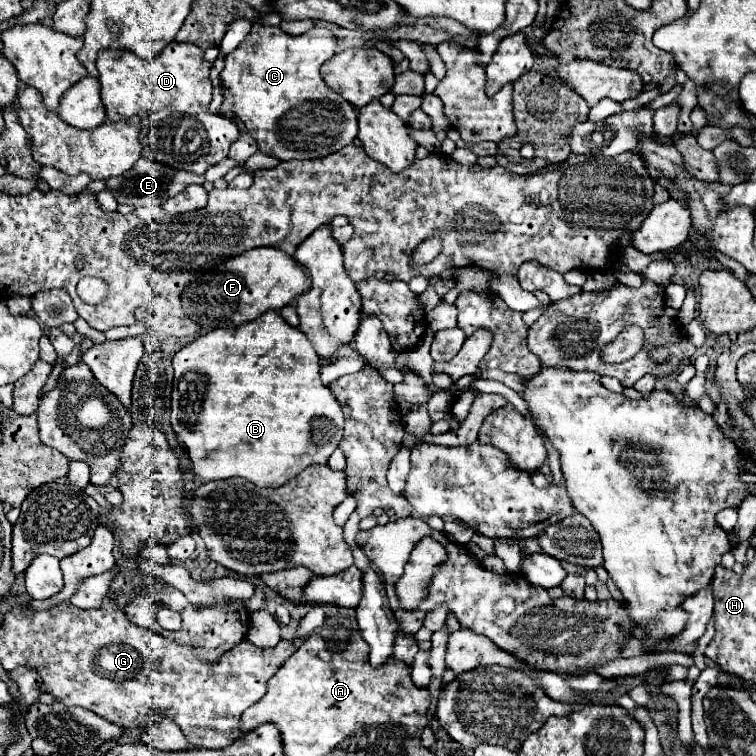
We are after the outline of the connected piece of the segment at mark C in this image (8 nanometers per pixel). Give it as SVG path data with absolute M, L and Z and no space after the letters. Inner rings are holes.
M254 22L252 32L224 60L226 66L220 74L224 102L220 106L220 112L232 112L236 118L240 118L250 136L256 140L258 150L278 160L324 158L328 154L338 152L340 148L352 144L358 136L358 120L356 110L352 106L344 104L344 100L340 100L336 92L328 92L328 88L324 90L320 66L330 60L336 52L338 44L332 38L332 32L326 28L314 26L308 34L288 36L278 26Z

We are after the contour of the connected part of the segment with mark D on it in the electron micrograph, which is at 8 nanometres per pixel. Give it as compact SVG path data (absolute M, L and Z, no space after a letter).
M172 42L160 58L142 60L126 50L104 50L96 60L100 72L100 96L111 122L140 116L148 130L148 142L142 156L158 164L196 164L182 170L204 174L212 164L228 156L232 142L238 138L238 126L232 120L220 118L208 110L212 100L210 68L204 60L204 50L194 44Z

